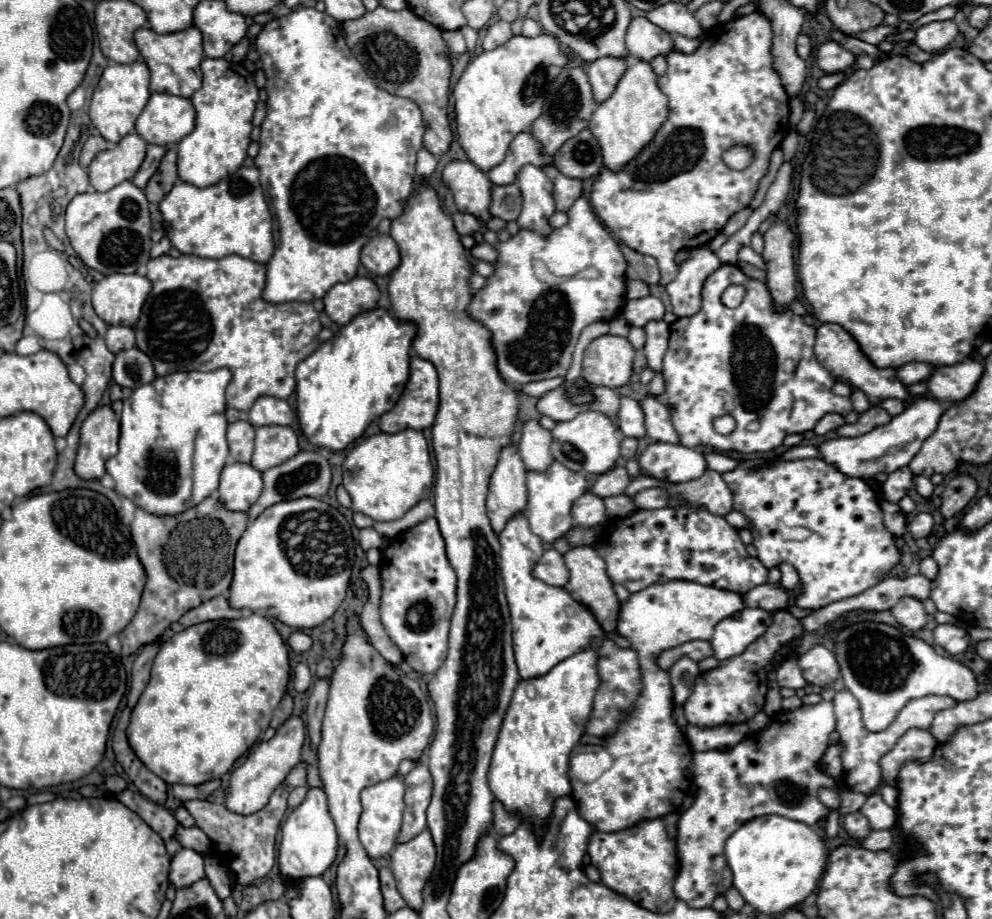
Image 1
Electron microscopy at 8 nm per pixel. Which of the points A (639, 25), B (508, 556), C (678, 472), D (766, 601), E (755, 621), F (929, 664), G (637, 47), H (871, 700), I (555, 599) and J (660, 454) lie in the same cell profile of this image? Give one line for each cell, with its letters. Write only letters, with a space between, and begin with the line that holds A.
A G
B I
C J
D
E
F H

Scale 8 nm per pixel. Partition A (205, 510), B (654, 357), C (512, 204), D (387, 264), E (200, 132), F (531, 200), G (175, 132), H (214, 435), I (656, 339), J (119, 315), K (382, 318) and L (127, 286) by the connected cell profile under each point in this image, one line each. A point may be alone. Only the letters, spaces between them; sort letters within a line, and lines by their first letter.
A
B I
C
D
E
F
G
H
J L
K

